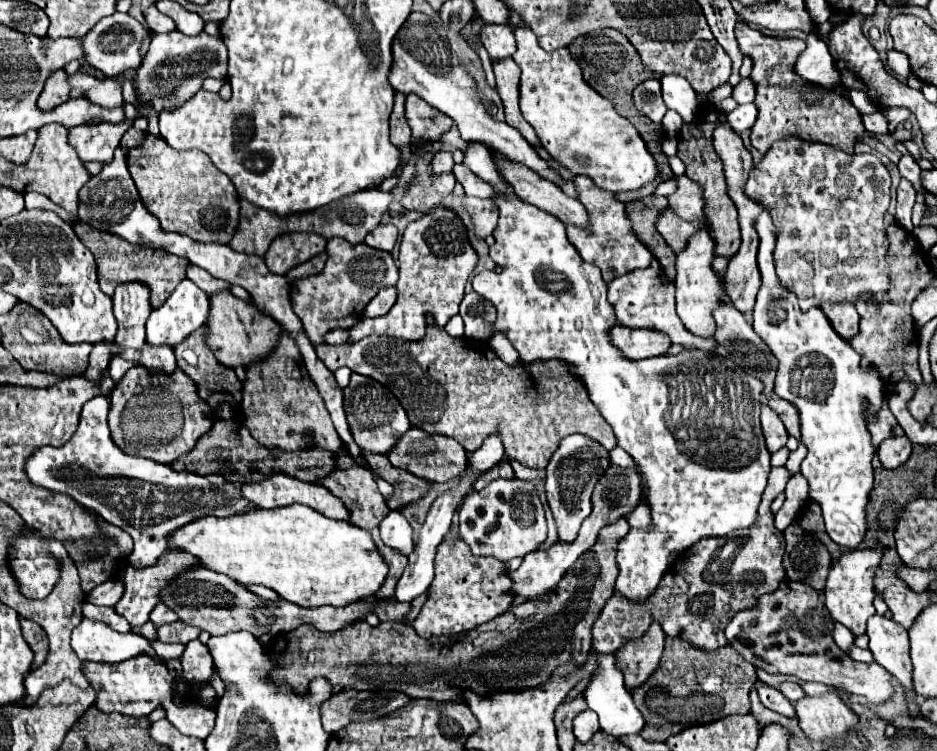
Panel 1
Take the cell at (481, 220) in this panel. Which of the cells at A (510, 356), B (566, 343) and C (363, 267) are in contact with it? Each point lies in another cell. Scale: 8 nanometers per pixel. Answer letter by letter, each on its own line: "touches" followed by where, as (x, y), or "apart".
A: apart
B: touches (498, 214)
C: apart

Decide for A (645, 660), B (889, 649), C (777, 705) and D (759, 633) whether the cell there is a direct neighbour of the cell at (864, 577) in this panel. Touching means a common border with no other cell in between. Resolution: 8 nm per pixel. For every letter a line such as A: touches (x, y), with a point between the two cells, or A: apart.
A: apart
B: touches (867, 621)
C: apart
D: touches (826, 608)

